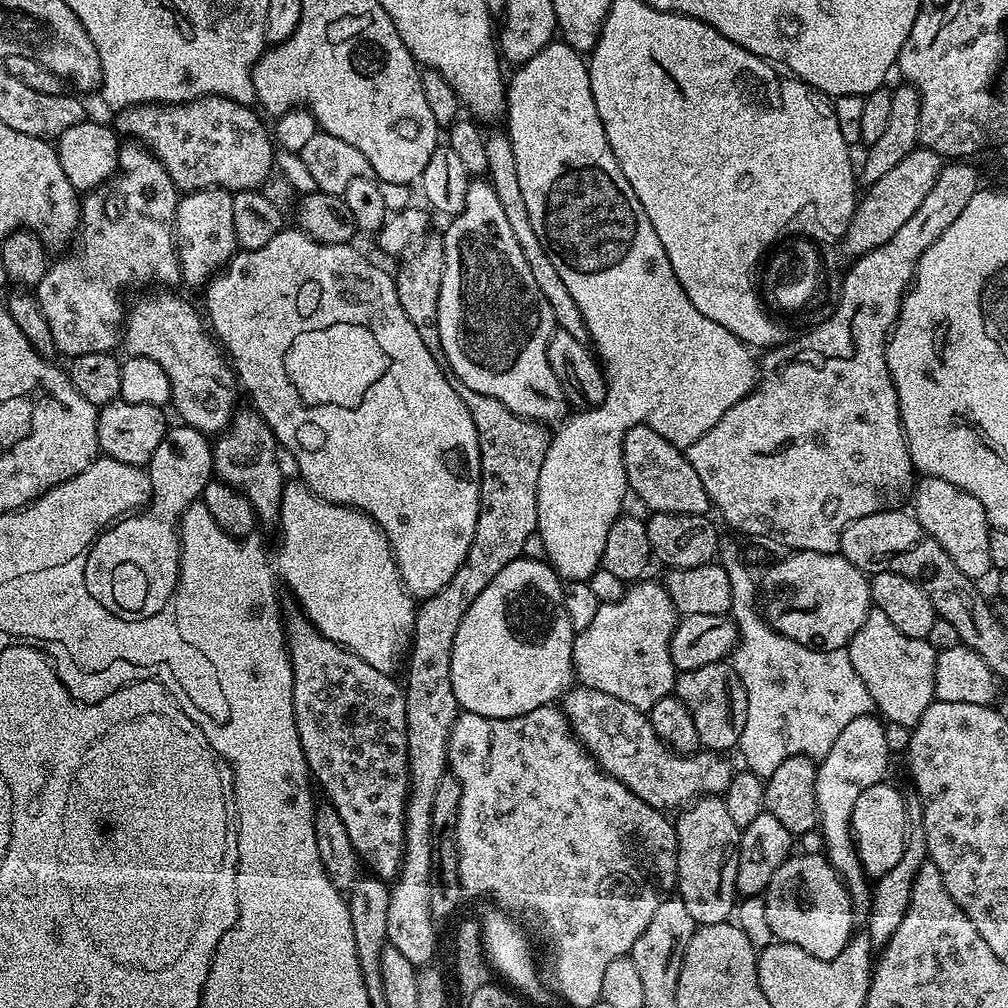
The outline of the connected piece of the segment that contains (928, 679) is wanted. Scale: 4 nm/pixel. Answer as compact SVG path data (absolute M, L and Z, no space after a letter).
M873 610L853 634L846 651L850 666L854 666L858 678L862 678L875 711L889 725L901 724L905 730L915 728L918 718L922 718L936 695L934 670L937 652L928 645L927 640L906 638L906 634L902 634L902 630L886 618L886 614Z

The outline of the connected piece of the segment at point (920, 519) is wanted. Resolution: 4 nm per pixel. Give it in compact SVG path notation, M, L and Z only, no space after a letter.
M924 476L921 481L920 485L915 485L916 521L934 537L942 550L946 550L946 554L950 554L950 558L954 558L954 566L958 566L962 574L977 582L983 581L983 576L991 573L993 567L990 560L990 525L986 510L982 510L982 502L978 502L974 494L966 494L966 490L942 478Z

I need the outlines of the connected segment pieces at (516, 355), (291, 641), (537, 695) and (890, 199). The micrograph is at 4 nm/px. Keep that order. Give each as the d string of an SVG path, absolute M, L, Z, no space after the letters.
M476 178L469 183L466 206L451 217L449 224L452 225L442 232L444 273L436 325L451 375L462 378L462 382L478 394L498 398L498 402L527 420L559 421L565 415L566 392L560 387L558 378L554 378L554 370L550 370L548 361L548 343L557 327L555 316L550 302L542 296L538 283L530 274L530 265L518 246L514 231L510 230L498 195L487 179Z
M303 614L287 617L286 620L286 647L288 659L292 662L292 701L296 711L296 729L300 735L300 745L304 751L304 761L308 764L311 779L320 783L324 791L323 799L334 806L338 818L342 818L342 826L346 826L346 834L350 834L352 848L363 863L373 868L375 875L385 882L395 881L400 872L400 864L404 860L404 807L408 801L408 747L406 746L406 702L404 689L399 683L395 684L389 673L374 670L370 662L366 662L355 652L350 652L340 644L335 644L326 638L312 624L312 621Z
M521 558L510 562L510 566L503 568L498 578L474 598L470 610L466 610L466 618L462 618L458 626L458 634L454 634L450 682L457 705L465 712L509 720L559 701L574 684L573 639L570 618L566 618L561 577L544 560Z
M918 146L898 166L893 166L878 182L867 185L868 192L859 197L856 209L852 215L850 226L844 231L842 243L844 252L851 258L865 256L870 250L890 242L898 229L914 215L914 210L922 206L926 194L930 194L934 182L938 182L940 171L944 169L945 161L934 150Z

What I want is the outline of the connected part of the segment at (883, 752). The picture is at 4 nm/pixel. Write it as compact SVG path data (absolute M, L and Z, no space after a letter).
M875 715L856 718L850 722L850 726L846 726L846 730L842 730L842 734L838 734L834 746L830 746L830 754L819 761L816 769L814 794L822 852L830 867L843 880L848 897L852 899L852 911L860 918L867 917L868 910L872 907L873 889L856 852L856 842L852 839L852 815L858 794L885 779L884 771L888 768L888 736L883 727L885 725Z

